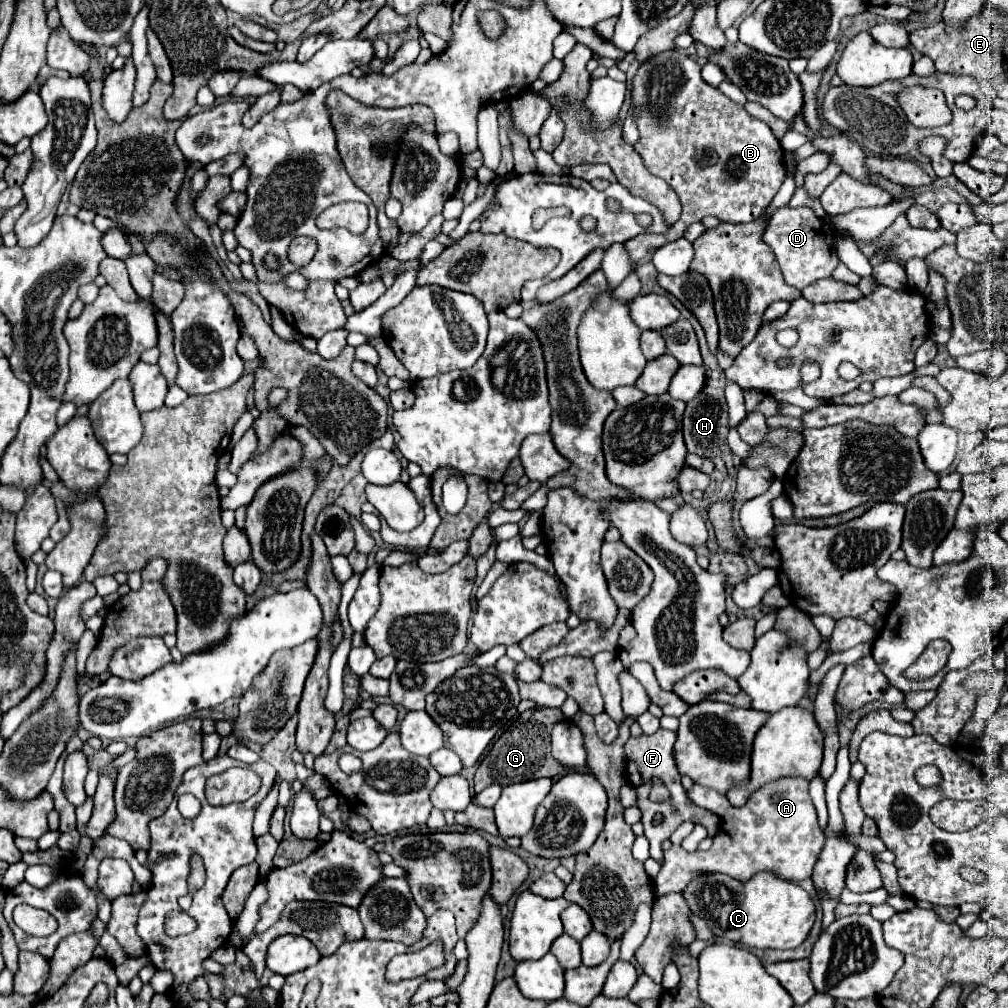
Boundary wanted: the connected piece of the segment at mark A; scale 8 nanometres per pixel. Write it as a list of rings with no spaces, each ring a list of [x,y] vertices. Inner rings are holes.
[[[799,777],[777,779],[755,791],[743,807],[733,807],[727,797],[717,791],[693,785],[689,789],[691,801],[717,813],[721,817],[721,831],[713,837],[709,851],[687,853],[681,845],[671,845],[671,849],[665,851],[665,863],[655,877],[655,897],[671,891],[681,893],[691,879],[703,873],[723,873],[739,881],[749,881],[761,871],[769,871],[785,881],[811,877],[825,843],[825,833],[819,829],[817,813],[807,787],[809,783]]]

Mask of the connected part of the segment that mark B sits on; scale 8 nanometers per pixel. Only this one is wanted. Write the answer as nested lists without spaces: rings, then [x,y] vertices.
[[[677,49],[663,51],[651,57],[651,61],[645,61],[639,67],[637,75],[633,77],[631,97],[635,103],[635,121],[641,133],[635,151],[643,157],[645,167],[653,175],[669,183],[669,187],[677,193],[683,207],[679,221],[669,229],[669,233],[665,235],[643,233],[625,243],[631,267],[635,267],[639,261],[651,255],[663,243],[681,239],[691,223],[701,221],[707,215],[715,215],[721,221],[729,223],[749,223],[767,209],[767,205],[771,203],[771,199],[775,197],[785,179],[785,161],[781,143],[777,141],[773,131],[763,121],[751,117],[743,105],[731,101],[719,89],[707,85],[701,79],[701,67],[691,57],[679,53]]]

